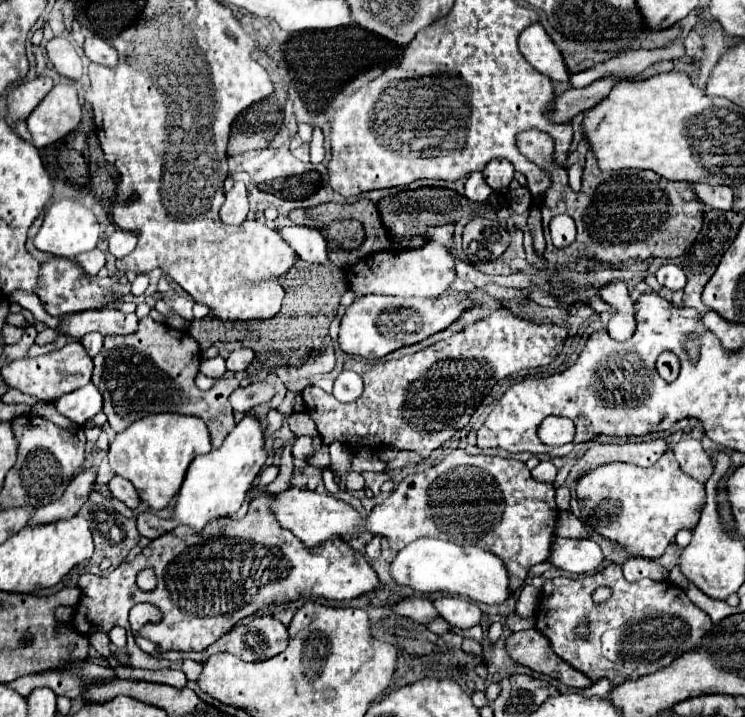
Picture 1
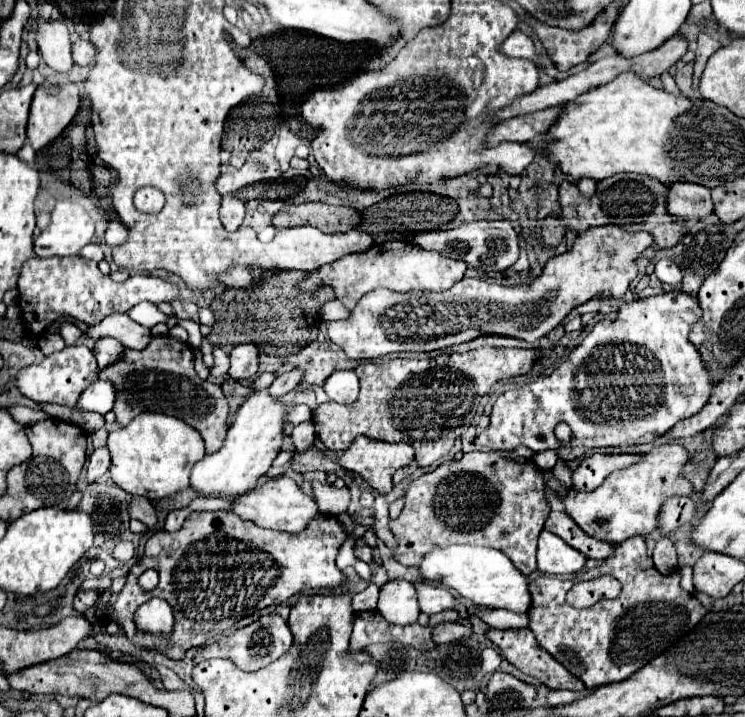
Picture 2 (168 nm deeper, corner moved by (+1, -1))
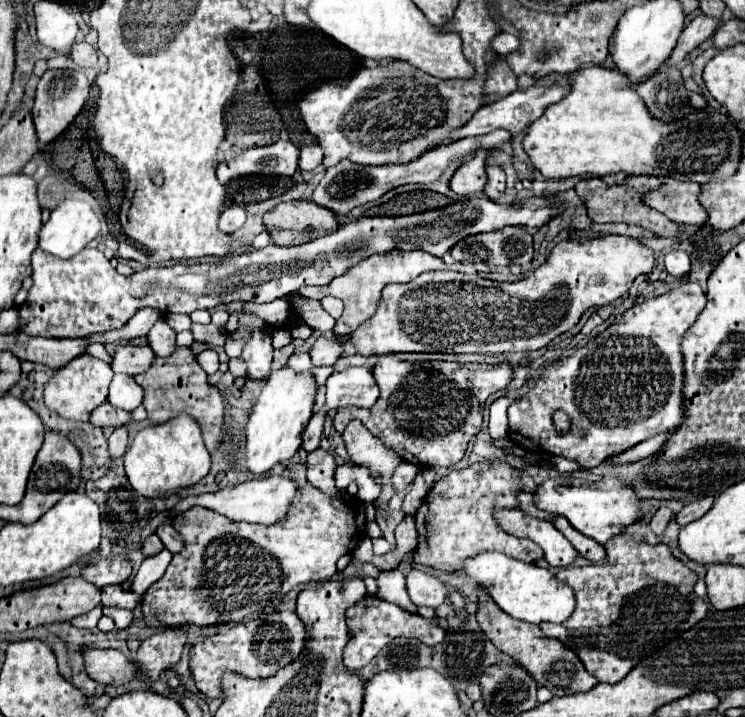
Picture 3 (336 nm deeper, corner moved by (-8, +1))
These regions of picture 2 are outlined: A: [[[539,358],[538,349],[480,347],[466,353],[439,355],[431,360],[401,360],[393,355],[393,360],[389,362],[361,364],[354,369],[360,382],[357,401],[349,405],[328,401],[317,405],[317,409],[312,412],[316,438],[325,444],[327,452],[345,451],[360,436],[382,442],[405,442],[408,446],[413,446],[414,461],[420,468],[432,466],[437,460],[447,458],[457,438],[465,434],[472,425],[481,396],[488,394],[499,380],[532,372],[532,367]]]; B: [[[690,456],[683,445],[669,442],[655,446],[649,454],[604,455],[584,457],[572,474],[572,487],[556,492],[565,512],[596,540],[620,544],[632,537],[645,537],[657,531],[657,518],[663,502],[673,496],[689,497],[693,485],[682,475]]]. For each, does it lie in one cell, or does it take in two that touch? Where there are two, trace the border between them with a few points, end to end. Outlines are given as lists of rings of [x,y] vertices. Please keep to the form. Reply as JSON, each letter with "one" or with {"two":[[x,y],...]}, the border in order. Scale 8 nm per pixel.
{"A":"one","B":{"two":[[642,455],[635,463],[613,470],[595,488],[588,491],[572,488]]}}

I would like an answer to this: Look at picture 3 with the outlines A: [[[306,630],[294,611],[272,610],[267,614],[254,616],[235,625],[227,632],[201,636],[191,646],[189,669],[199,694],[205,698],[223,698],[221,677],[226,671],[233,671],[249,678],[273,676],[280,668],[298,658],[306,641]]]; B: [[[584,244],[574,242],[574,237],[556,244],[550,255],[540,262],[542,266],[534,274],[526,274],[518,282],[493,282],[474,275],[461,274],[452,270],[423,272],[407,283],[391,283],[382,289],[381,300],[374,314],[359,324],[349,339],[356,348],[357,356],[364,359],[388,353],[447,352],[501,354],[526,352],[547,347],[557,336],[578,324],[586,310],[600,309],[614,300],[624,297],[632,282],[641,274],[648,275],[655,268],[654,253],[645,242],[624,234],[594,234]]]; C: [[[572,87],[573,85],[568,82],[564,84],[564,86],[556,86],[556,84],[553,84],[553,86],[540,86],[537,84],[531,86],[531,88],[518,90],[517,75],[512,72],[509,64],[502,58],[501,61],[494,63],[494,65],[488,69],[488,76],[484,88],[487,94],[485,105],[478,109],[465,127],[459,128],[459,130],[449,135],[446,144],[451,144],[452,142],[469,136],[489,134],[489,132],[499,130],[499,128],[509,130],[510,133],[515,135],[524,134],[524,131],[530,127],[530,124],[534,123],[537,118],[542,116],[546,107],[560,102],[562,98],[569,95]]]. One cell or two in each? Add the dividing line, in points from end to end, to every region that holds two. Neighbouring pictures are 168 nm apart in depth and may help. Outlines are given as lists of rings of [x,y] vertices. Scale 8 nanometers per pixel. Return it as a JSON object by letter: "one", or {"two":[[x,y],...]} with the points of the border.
{"A":"one","B":"one","C":{"two":[[516,90],[504,95],[500,99],[485,103]]}}

